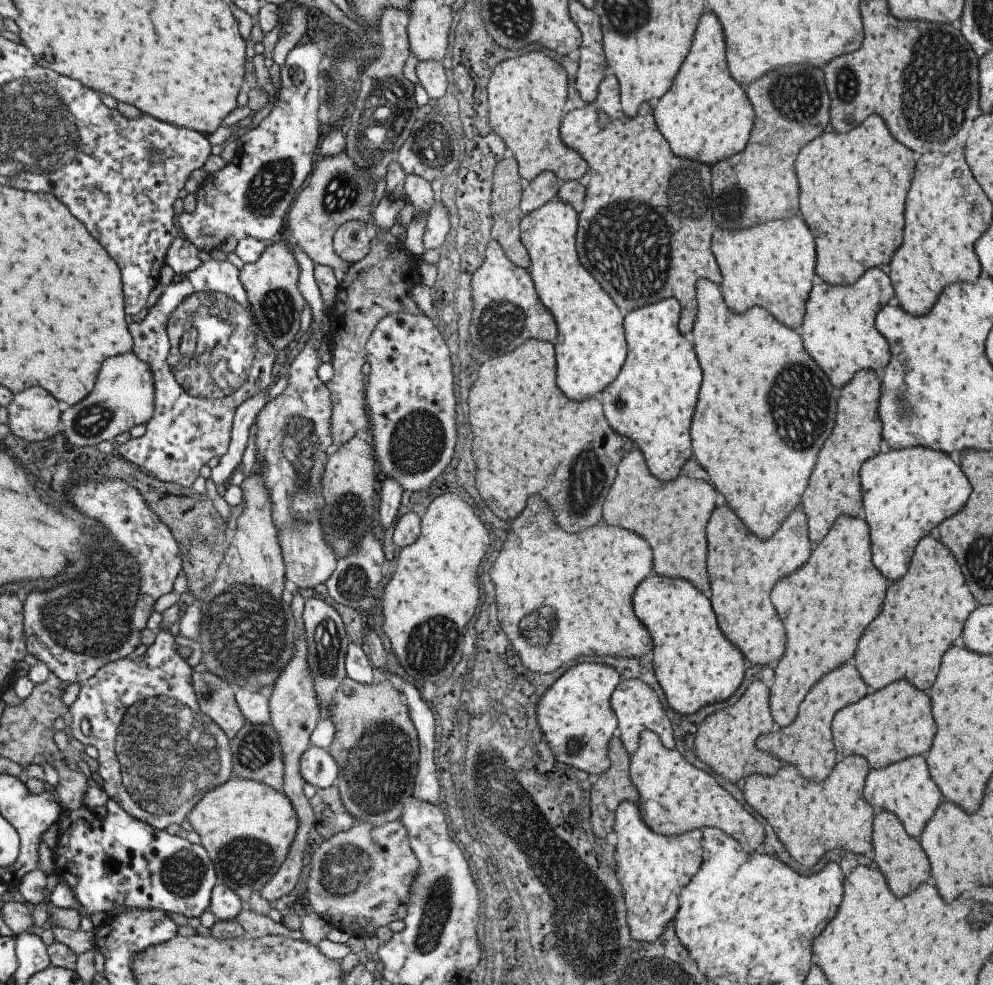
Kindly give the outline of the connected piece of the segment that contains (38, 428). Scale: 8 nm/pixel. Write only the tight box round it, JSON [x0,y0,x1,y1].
[6,387,68,441]

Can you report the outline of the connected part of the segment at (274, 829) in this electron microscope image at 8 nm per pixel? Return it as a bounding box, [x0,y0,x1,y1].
[186,776,298,905]

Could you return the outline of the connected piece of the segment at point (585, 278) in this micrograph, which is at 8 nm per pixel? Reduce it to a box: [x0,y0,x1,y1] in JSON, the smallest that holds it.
[519,199,626,401]

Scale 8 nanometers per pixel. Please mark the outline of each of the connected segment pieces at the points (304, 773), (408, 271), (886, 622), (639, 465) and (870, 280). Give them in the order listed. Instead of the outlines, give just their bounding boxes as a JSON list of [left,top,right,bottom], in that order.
[[298,747,338,789],[324,237,423,450],[853,536,975,690],[601,450,715,594],[799,268,893,388]]

